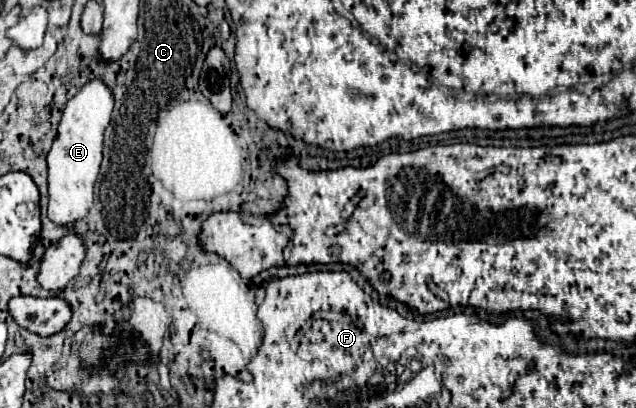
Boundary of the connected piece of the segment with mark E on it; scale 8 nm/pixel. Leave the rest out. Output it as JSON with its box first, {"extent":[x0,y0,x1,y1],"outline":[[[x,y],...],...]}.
{"extent":[47,80,115,224],"outline":[[[103,80],[87,82],[69,102],[57,128],[57,138],[47,154],[49,166],[49,218],[55,224],[71,224],[87,216],[93,206],[93,188],[97,182],[103,150],[103,134],[111,122],[115,98]]]}

